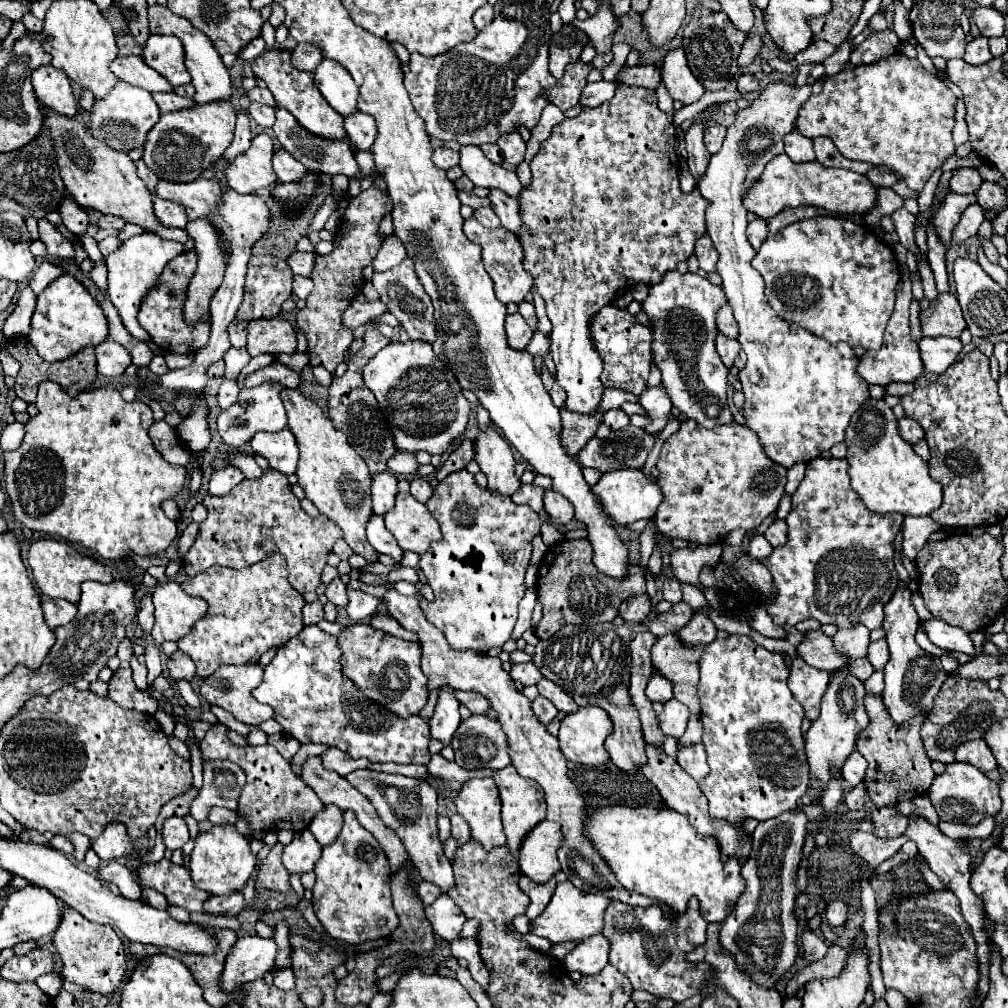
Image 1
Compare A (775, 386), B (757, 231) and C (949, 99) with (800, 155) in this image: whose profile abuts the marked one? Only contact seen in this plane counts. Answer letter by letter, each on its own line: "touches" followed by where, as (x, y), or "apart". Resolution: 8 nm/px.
A: touches (783, 139)
B: apart
C: touches (803, 135)

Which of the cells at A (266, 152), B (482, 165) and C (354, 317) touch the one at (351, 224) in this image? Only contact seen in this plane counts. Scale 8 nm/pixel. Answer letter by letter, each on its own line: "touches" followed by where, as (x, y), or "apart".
A: apart
B: apart
C: touches (341, 317)

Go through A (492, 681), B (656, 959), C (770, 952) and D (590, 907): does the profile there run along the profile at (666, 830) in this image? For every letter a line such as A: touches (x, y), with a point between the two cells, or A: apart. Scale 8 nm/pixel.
A: touches (616, 876)
B: touches (698, 910)
C: touches (740, 894)
D: apart

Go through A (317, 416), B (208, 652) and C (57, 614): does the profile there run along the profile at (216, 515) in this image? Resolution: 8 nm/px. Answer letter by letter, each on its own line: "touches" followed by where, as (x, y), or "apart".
A: touches (333, 522)
B: touches (253, 564)
C: apart

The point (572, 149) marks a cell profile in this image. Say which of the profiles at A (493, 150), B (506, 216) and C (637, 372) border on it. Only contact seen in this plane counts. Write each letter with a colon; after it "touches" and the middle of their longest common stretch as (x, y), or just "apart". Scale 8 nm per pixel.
A: apart
B: touches (519, 215)
C: touches (595, 345)

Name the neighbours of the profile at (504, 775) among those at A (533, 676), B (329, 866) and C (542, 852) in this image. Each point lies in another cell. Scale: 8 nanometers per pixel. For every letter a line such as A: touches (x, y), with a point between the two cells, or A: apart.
A: apart
B: apart
C: touches (527, 833)

